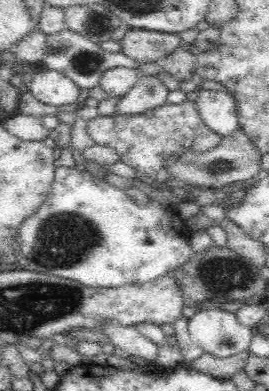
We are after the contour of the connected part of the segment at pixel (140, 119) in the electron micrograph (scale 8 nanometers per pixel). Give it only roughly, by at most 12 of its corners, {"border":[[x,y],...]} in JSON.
{"border":[[194,102],[97,115],[86,131],[142,178],[224,138]]}

